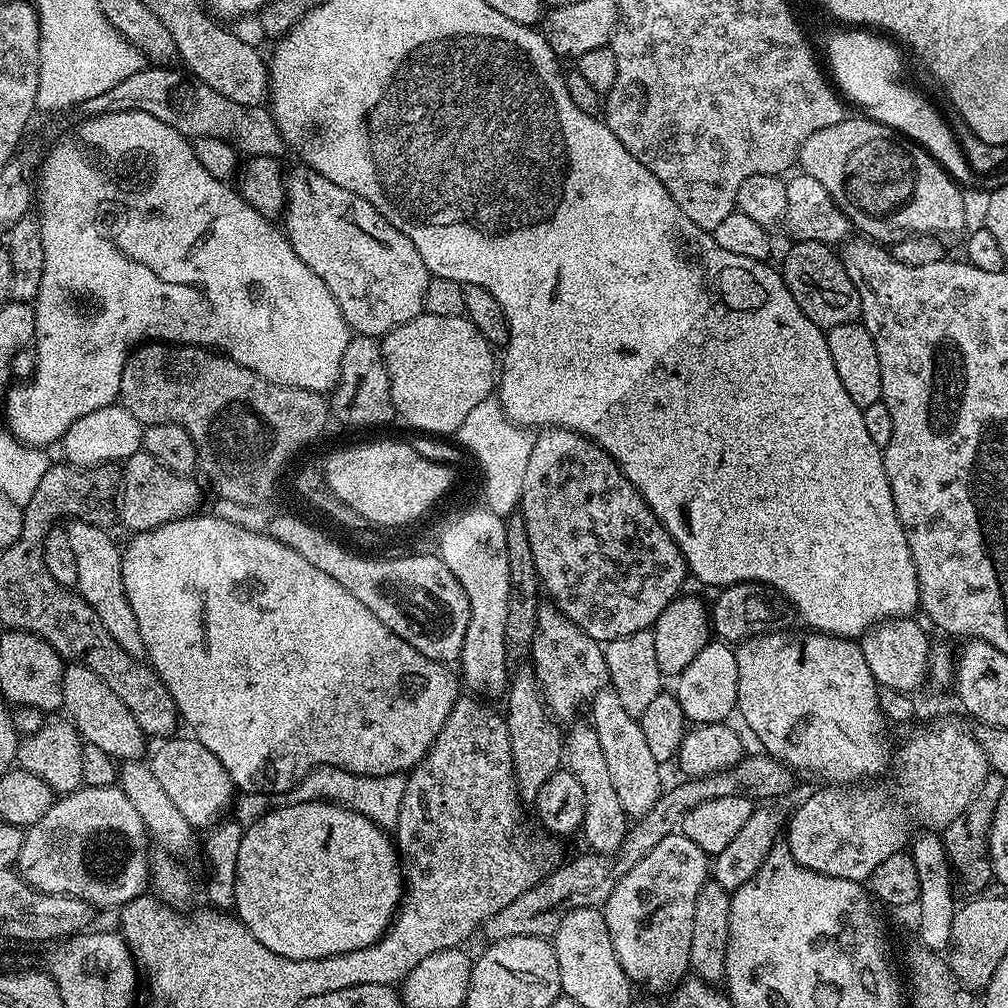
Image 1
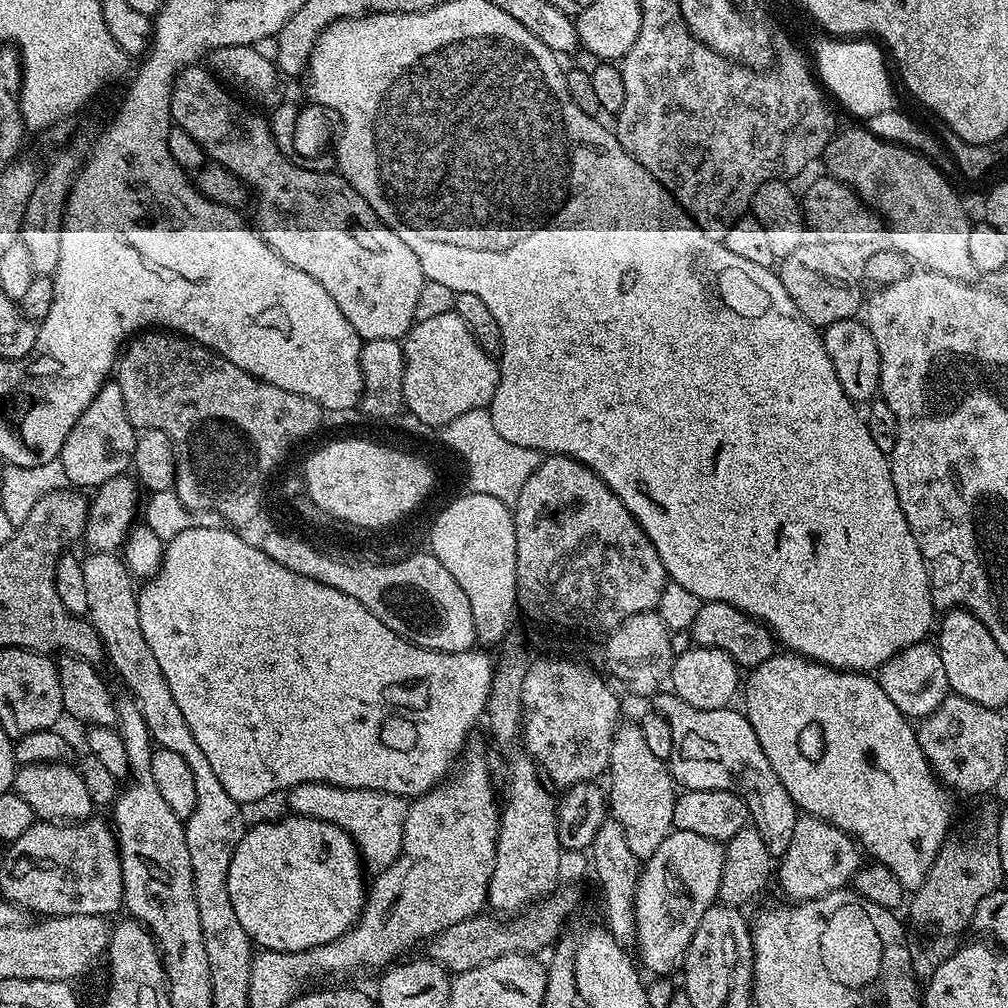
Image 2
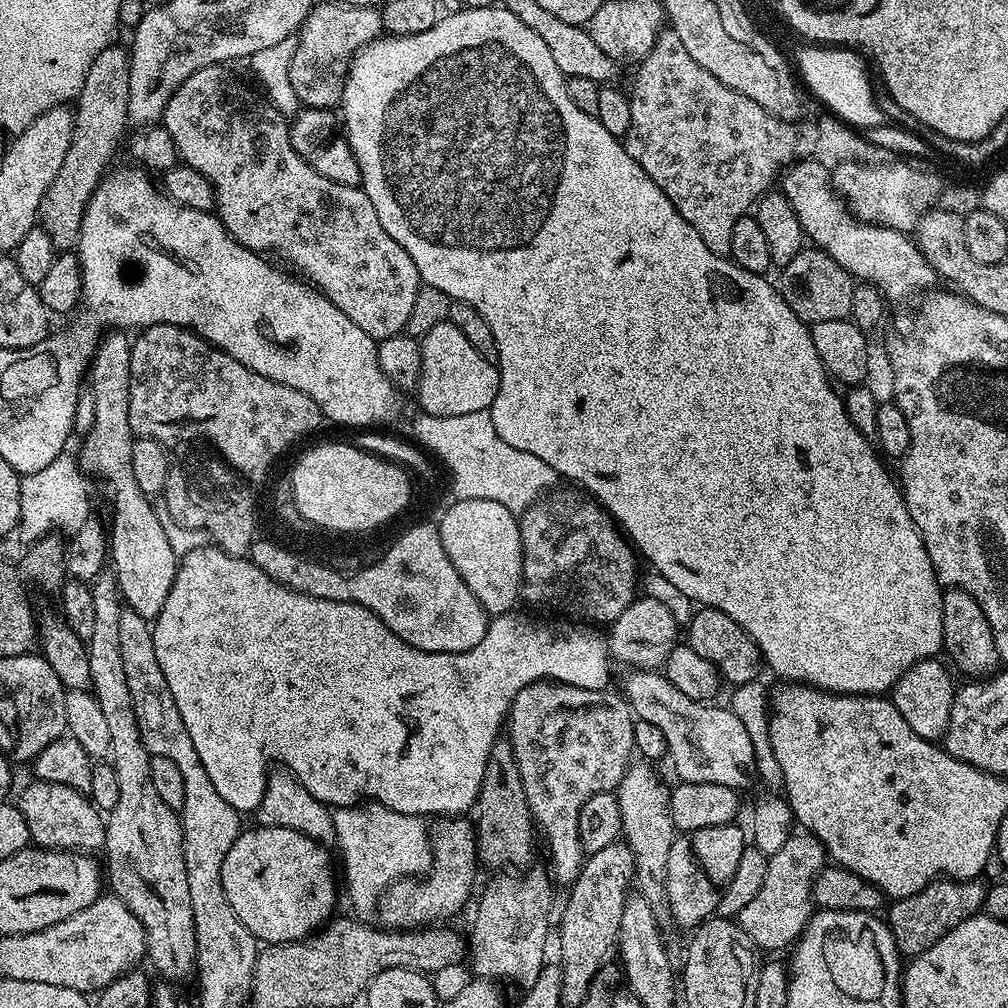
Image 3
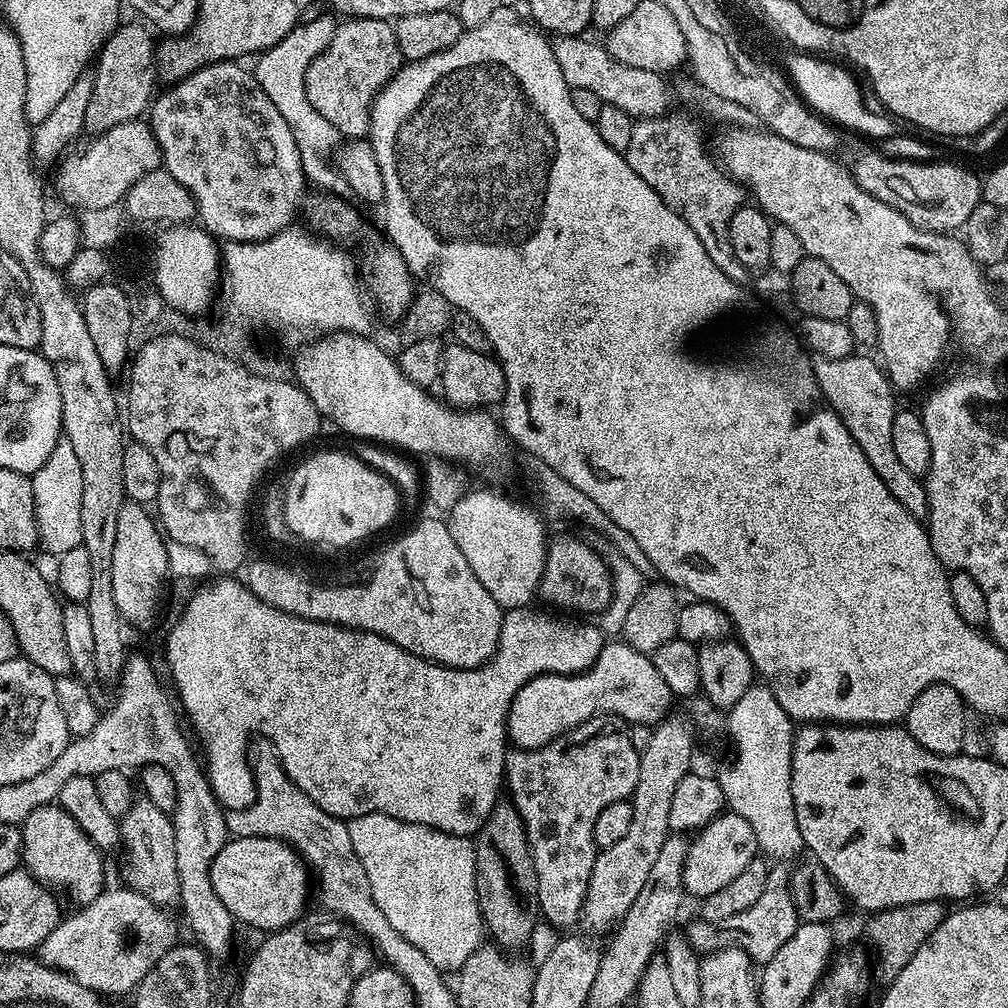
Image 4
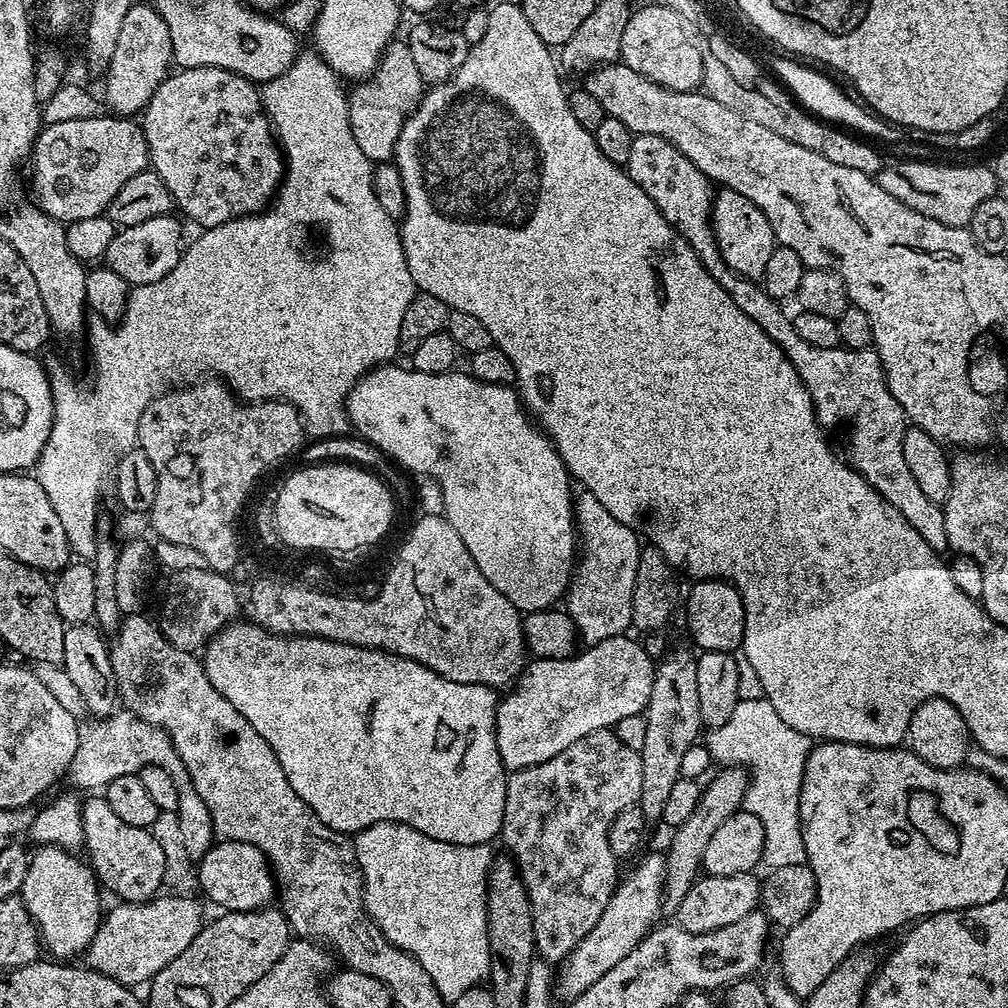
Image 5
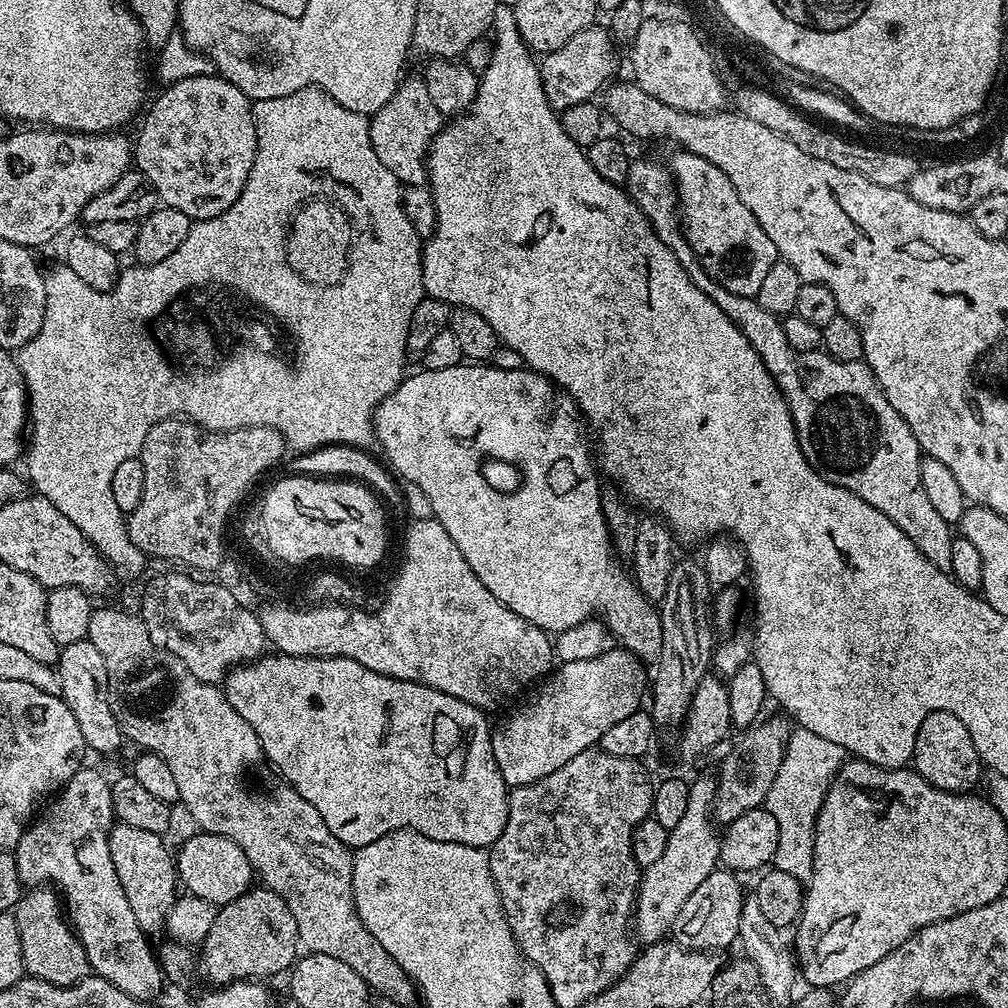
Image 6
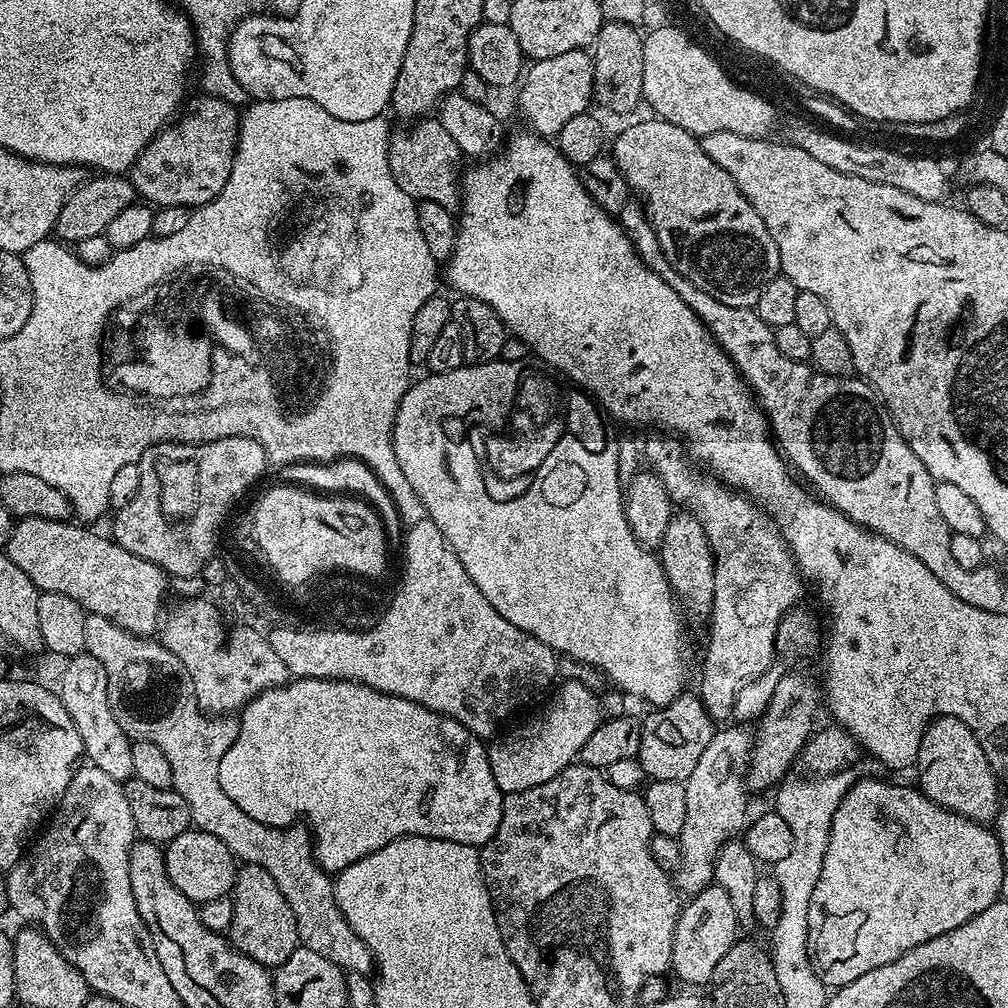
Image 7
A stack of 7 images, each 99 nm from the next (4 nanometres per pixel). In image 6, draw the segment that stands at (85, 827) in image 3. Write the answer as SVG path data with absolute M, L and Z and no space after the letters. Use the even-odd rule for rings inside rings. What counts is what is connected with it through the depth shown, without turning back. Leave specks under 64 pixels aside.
M29 887L17 902L14 915L27 975L54 986L70 986L90 975L86 950L72 931L61 897L51 887Z

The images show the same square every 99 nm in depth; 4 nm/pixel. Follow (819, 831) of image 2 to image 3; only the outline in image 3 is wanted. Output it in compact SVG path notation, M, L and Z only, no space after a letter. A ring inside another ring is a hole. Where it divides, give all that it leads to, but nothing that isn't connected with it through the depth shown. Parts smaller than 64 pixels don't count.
M803 830L792 834L777 853L768 856L766 879L758 895L734 918L757 949L787 949L804 935L804 927L814 915L812 884L825 866L826 853L819 838Z

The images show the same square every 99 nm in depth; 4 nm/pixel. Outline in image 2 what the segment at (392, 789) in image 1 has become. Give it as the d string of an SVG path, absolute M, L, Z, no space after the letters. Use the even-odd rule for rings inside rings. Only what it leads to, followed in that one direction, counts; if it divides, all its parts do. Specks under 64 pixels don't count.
M315 780L309 784L300 784L297 788L289 788L286 799L288 799L289 813L330 822L352 836L352 840L360 850L363 867L369 873L383 872L400 857L402 834L409 805L405 797L395 796L382 790L343 788Z

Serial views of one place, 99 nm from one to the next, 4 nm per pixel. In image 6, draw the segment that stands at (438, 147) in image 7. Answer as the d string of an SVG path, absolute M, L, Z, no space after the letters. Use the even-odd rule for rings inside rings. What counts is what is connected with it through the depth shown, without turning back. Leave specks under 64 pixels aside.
M412 76L397 84L396 92L384 106L372 113L368 121L368 134L378 162L394 174L394 178L404 186L420 186L426 180L426 157L428 146L442 127L442 117L438 106L430 98L423 79Z

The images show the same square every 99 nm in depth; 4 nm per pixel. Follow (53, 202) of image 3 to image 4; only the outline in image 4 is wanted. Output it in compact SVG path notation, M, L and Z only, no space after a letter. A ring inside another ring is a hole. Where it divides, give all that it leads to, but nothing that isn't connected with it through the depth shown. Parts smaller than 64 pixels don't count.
M121 23L100 47L94 60L96 72L91 73L92 93L90 106L86 106L85 133L99 134L122 122L130 122L145 115L154 96L152 82L156 82L158 78L156 75L157 41L152 40L153 33L143 23L140 24Z

